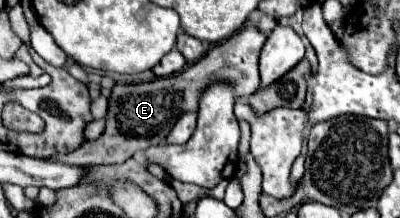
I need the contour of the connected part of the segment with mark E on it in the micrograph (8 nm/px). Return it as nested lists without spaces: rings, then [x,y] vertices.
[[[248,24],[226,42],[216,44],[204,58],[178,74],[142,84],[114,84],[102,136],[96,140],[86,140],[78,150],[70,154],[52,154],[50,160],[68,164],[122,164],[138,150],[144,152],[154,144],[166,142],[166,136],[170,134],[178,118],[184,112],[196,112],[202,92],[214,82],[230,82],[236,90],[236,96],[240,98],[254,94],[260,86],[258,56],[264,42],[266,36],[260,34],[252,24]]]

